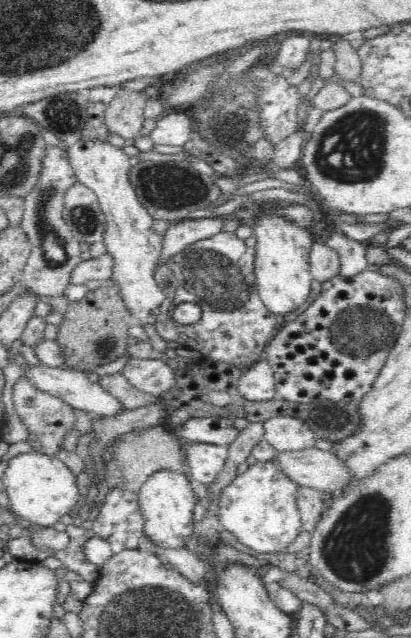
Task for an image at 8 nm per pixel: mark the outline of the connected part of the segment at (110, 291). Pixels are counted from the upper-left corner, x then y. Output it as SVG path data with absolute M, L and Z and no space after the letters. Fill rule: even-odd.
M104 280L97 289L88 291L81 300L69 302L63 318L55 340L61 347L61 356L65 357L65 369L88 373L89 369L109 364L126 354L131 342L128 333L134 319L125 306L117 281Z

